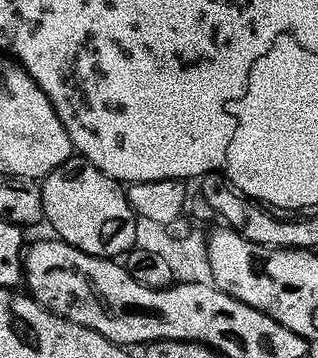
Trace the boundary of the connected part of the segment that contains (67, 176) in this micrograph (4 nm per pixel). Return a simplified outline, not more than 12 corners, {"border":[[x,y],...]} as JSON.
{"border":[[73,157],[43,180],[59,242],[113,261],[137,246],[127,190]]}

